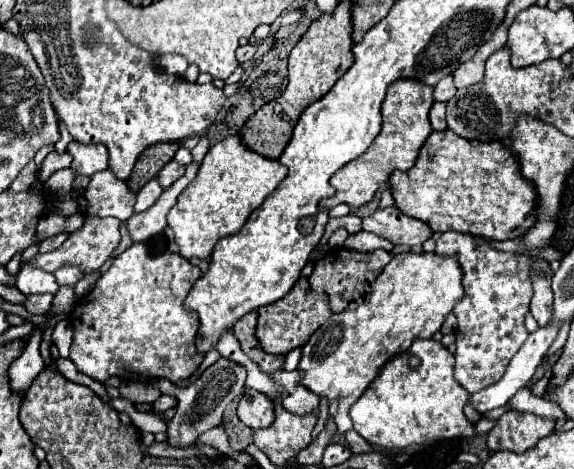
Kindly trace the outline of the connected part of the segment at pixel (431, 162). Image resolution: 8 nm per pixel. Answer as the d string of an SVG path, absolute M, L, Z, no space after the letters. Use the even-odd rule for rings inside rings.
M451 129L447 131L433 131L425 145L419 151L419 157L415 165L409 171L393 171L389 177L389 189L395 199L395 205L409 217L417 217L433 233L445 233L445 231L459 231L469 235L479 235L493 241L505 241L505 239L517 239L521 237L533 223L535 215L531 213L537 205L535 199L535 187L525 181L519 173L517 159L513 153L501 143L501 141L473 141L463 139L455 135Z

